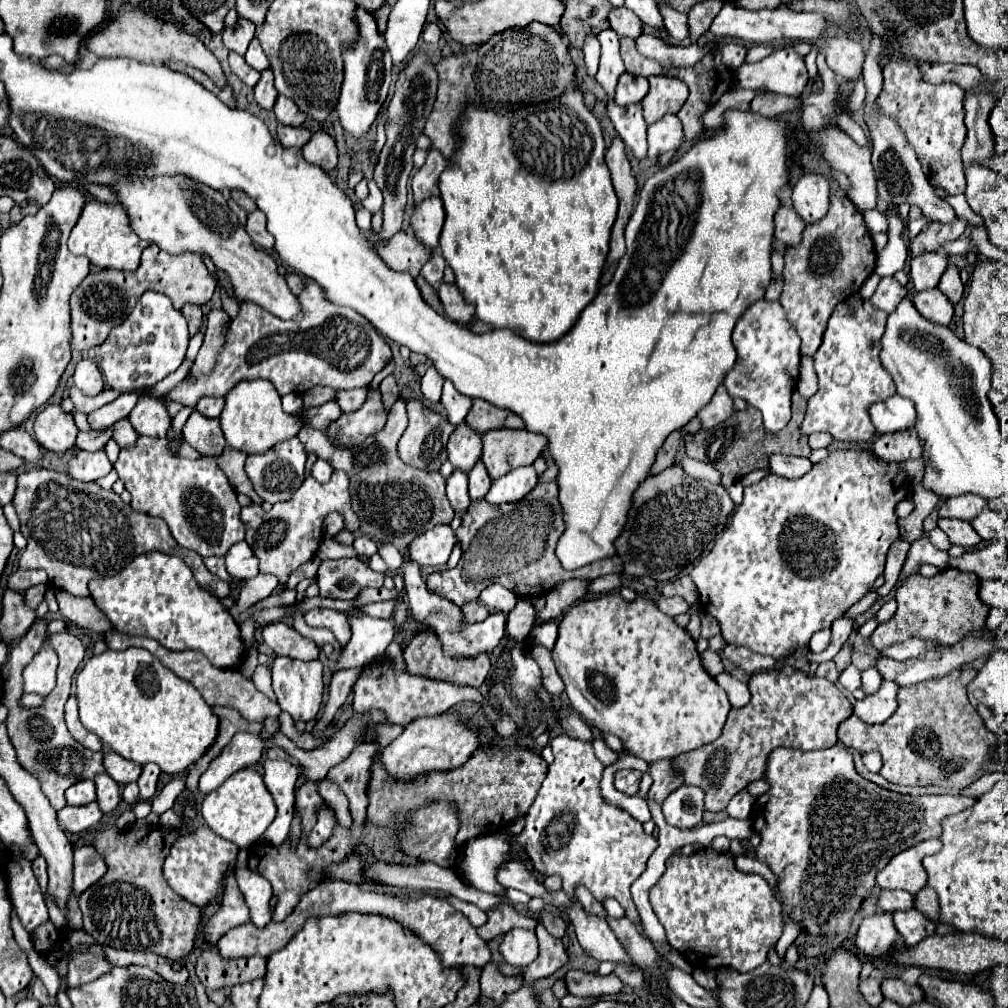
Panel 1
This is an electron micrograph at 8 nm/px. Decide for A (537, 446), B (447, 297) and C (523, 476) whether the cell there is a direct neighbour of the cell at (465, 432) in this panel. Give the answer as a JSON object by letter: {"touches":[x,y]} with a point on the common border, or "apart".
{"A":{"touches":[482,447]},"B":"apart","C":"apart"}

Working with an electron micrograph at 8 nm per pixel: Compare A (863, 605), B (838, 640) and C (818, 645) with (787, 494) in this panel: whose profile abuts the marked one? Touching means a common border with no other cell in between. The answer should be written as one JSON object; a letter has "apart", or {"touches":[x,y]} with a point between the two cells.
{"A":{"touches":[855,603]},"B":{"touches":[834,620]},"C":{"touches":[814,633]}}

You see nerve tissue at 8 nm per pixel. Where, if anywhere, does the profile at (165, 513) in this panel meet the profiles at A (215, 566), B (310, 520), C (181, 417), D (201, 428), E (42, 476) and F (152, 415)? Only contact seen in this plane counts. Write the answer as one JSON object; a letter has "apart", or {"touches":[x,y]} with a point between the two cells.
{"A":{"touches":[214,555]},"B":{"touches":[242,523]},"C":{"touches":[175,430]},"D":{"touches":[209,456]},"E":{"touches":[167,528]},"F":{"touches":[156,436]}}

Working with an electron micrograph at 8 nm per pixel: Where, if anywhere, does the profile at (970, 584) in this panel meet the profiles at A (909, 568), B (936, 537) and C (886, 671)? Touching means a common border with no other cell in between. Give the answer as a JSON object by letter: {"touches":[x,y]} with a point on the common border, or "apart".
{"A":{"touches":[907,578]},"B":"apart","C":{"touches":[959,641]}}

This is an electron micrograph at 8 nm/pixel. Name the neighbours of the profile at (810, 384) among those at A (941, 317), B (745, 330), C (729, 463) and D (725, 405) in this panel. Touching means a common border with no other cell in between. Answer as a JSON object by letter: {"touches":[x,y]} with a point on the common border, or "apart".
{"A":"apart","B":{"touches":[799,373]},"C":{"touches":[800,395]},"D":"apart"}

